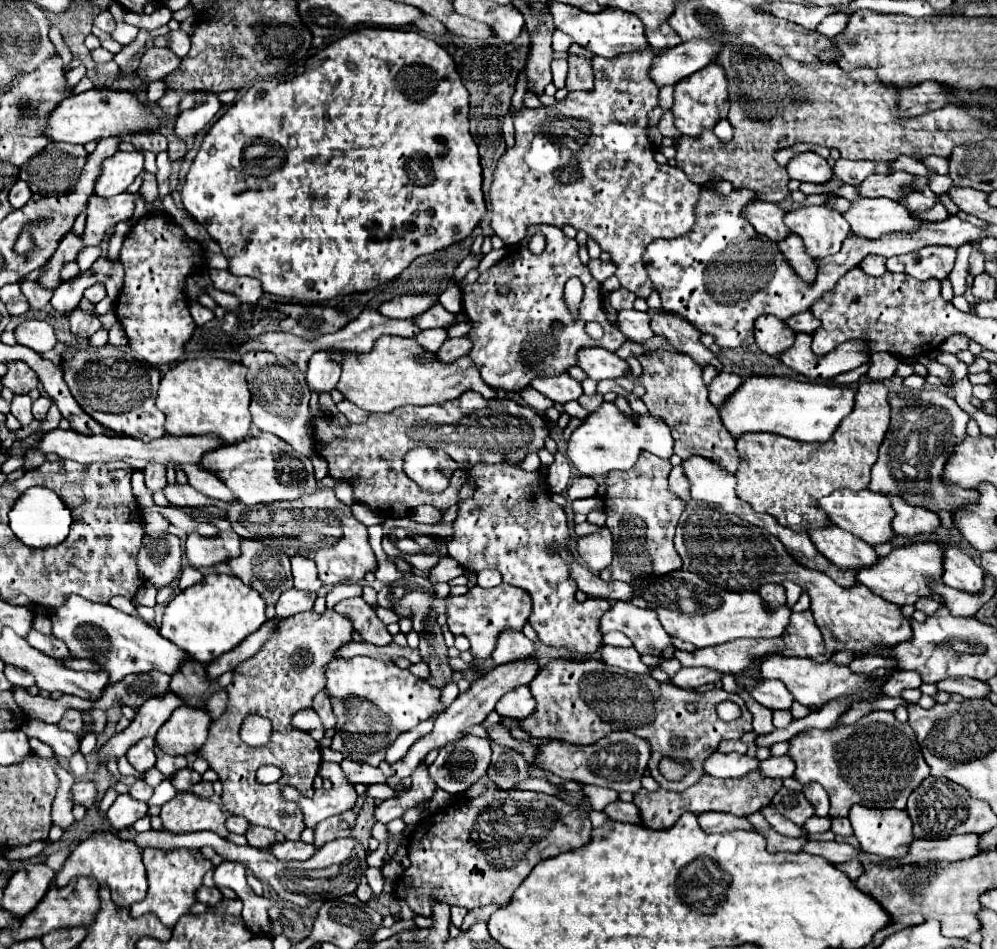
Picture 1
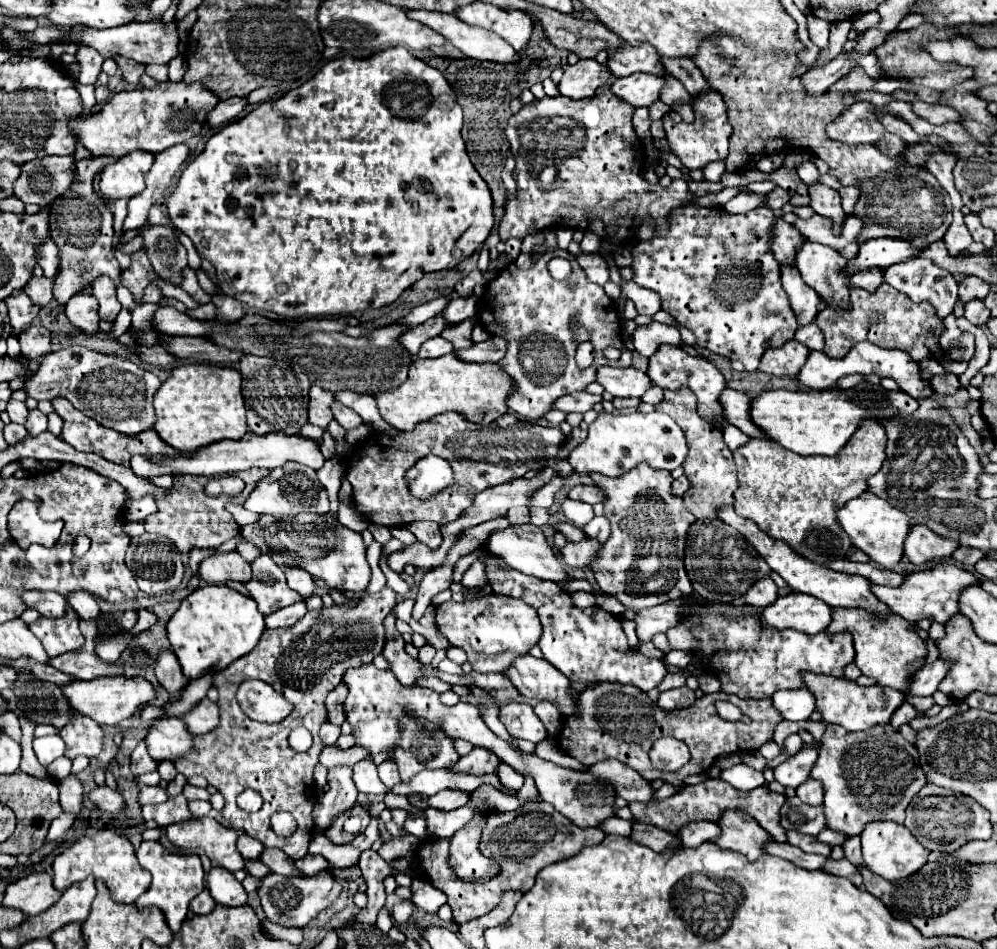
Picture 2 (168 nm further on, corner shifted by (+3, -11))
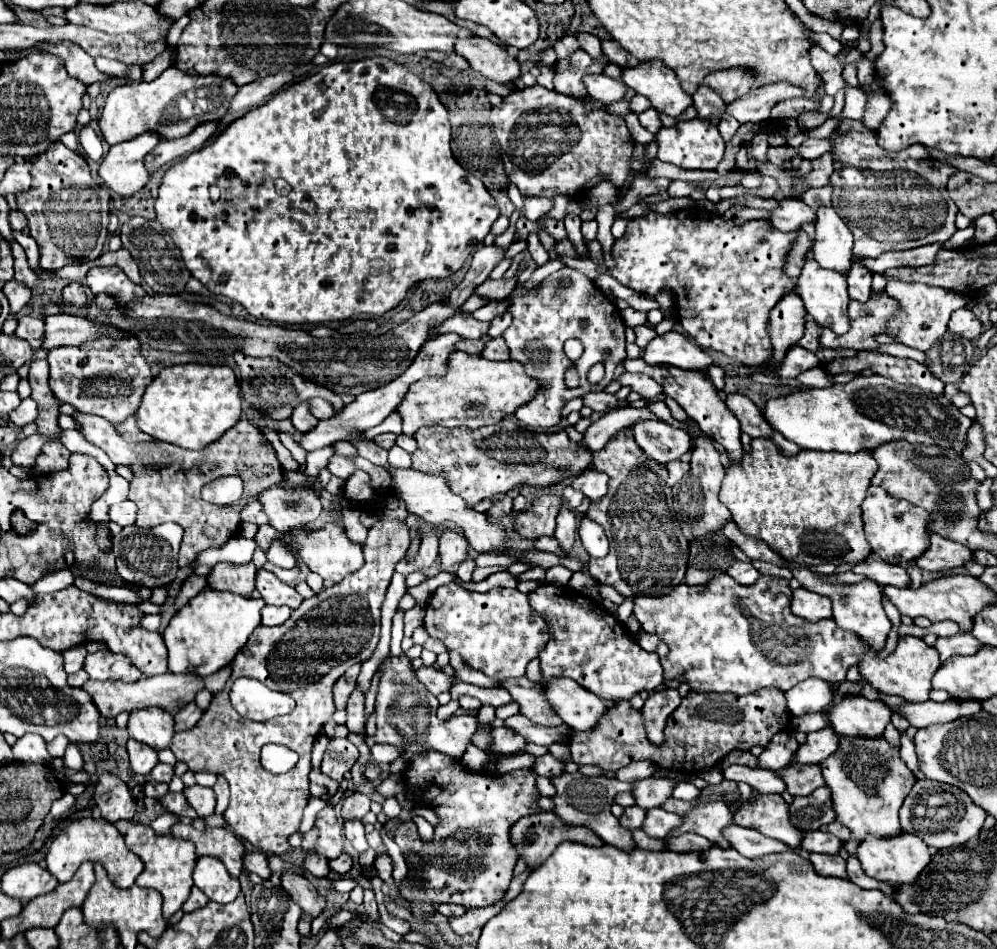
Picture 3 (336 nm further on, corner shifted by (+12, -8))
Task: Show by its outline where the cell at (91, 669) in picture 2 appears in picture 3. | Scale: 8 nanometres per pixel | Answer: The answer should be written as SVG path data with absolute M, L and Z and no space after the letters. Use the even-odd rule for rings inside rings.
M96 651L88 653L84 671L90 675L90 679L110 679L110 681L124 681L124 683L134 683L142 677L138 667L130 663L124 655L116 655L110 651Z

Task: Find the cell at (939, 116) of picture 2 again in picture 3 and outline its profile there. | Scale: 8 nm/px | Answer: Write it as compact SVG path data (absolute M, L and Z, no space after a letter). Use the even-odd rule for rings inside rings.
M876 91L876 93L872 93L868 97L868 105L866 105L862 123L866 125L866 129L876 131L888 111L890 111L890 99L888 99L888 95L884 95L882 91Z

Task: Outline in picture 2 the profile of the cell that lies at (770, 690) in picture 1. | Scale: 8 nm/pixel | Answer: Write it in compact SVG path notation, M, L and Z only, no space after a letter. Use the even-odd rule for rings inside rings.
M805 688L779 690L771 696L771 700L773 700L775 710L779 710L779 714L785 720L793 720L793 722L807 720L811 712L815 710L815 698Z

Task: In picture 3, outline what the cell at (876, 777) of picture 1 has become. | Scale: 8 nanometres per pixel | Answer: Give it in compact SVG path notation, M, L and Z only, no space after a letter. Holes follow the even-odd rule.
M842 737L838 751L834 751L834 755L824 759L820 765L826 785L832 789L834 811L838 813L836 819L842 825L846 825L858 841L866 839L866 835L882 839L902 833L898 821L898 809L902 807L904 797L910 793L914 785L912 781L916 781L916 777L912 777L912 771L900 759L898 749L892 749L884 739L846 741Z

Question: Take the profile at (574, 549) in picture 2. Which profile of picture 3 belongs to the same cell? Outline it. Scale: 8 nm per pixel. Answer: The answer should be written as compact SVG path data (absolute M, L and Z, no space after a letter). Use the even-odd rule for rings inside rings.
M562 505L560 513L558 513L558 519L556 519L554 537L568 551L572 547L572 543L574 543L574 535L576 535L576 513L570 507Z

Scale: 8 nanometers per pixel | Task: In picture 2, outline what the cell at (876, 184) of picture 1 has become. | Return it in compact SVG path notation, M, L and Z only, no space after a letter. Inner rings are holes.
M845 186L845 188L839 190L839 194L841 194L841 200L843 200L843 210L845 210L845 214L853 214L855 202L859 200L861 190L859 190L857 186Z

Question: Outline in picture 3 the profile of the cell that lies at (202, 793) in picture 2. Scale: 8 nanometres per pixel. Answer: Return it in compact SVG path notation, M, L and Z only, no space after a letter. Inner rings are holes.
M190 787L190 789L184 789L184 795L188 799L188 803L196 809L198 817L208 817L214 813L214 807L216 807L216 795L212 789L206 789L206 787Z

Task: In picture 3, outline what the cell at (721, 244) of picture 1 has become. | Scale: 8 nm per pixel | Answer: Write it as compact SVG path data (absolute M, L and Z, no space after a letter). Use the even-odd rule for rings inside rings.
M688 207L688 209L680 209L680 211L674 211L674 213L666 213L666 215L660 215L660 213L648 213L646 217L638 217L638 219L632 219L628 221L626 225L626 233L622 239L616 239L614 241L614 247L610 251L612 259L614 259L614 269L610 269L610 275L624 287L630 287L634 289L636 293L642 293L642 295L658 295L662 289L672 293L674 295L674 301L676 301L676 315L682 323L682 327L686 329L686 333L690 333L690 337L704 349L714 349L714 351L722 351L726 353L728 357L740 361L744 367L758 367L758 363L762 363L762 359L768 359L770 357L770 337L768 337L768 331L766 331L766 323L768 323L768 313L770 309L782 299L782 297L795 289L796 283L788 276L785 276L782 271L782 249L790 249L796 241L796 233L782 233L782 231L776 231L774 227L770 227L766 221L748 221L744 223L742 227L732 221L722 221L718 219L720 215L712 213L712 211L706 211L706 209L700 209L700 207Z

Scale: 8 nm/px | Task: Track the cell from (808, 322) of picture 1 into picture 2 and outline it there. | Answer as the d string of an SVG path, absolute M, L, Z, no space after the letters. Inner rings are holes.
M811 322L807 326L799 326L795 332L795 340L799 340L801 344L805 344L811 350L823 348L823 332L817 328L815 322Z

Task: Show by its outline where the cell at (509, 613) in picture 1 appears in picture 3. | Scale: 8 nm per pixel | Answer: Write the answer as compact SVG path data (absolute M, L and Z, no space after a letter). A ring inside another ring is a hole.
M456 583L438 587L426 603L424 627L430 637L440 639L446 649L462 655L470 667L498 681L522 677L526 665L538 657L550 639L546 621L530 607L528 595L502 587L488 593L474 593Z

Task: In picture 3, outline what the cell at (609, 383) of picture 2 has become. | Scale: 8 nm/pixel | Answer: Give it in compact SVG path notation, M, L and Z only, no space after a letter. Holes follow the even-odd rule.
M622 373L622 377L618 379L622 385L630 385L632 391L640 393L646 399L656 399L662 393L662 387L658 383L654 383L654 379L650 379L648 375L642 373Z

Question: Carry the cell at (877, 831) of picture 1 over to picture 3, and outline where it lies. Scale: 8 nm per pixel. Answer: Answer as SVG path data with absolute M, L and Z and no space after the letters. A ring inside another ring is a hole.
M900 833L890 839L878 839L868 835L858 845L858 859L868 877L894 883L894 885L906 885L906 883L914 883L922 873L922 869L930 863L930 851L928 851L928 845L922 843L922 839L910 833Z

